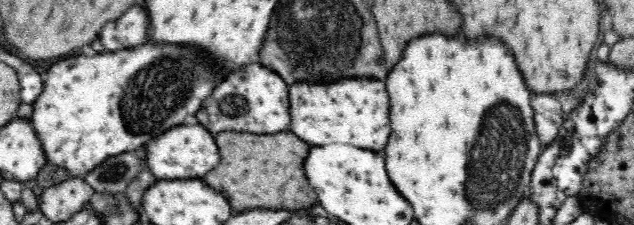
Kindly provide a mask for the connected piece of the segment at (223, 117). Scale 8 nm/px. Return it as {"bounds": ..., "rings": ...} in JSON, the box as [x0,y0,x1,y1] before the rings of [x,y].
{"bounds":[196,63,290,135],"rings":[[[256,63],[240,69],[240,73],[232,73],[226,81],[222,81],[212,95],[204,101],[200,113],[196,113],[200,125],[204,125],[212,133],[220,131],[250,131],[256,135],[268,135],[290,129],[290,101],[288,101],[288,85],[280,75],[270,71],[268,67]]]}

